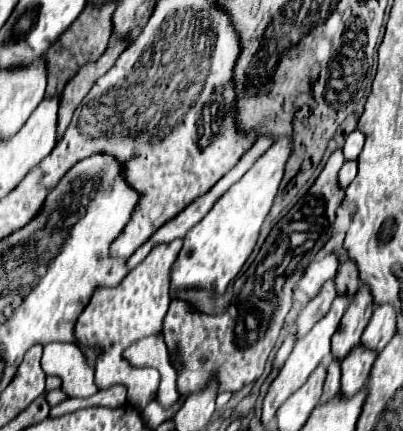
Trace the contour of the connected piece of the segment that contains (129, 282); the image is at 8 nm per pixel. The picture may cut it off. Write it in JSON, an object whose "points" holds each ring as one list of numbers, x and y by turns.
{"points":[[183,240,169,244,155,244,147,258,123,278,119,286,103,286,95,290,85,310,79,314,75,325,75,340,79,346,99,352,95,360,95,384,97,388,109,388,113,384,127,386,127,402,137,410,143,410,157,392,159,372,155,368,137,368,123,358,123,350,145,336,157,336,163,332,163,318,169,310,169,268,175,262]]}

